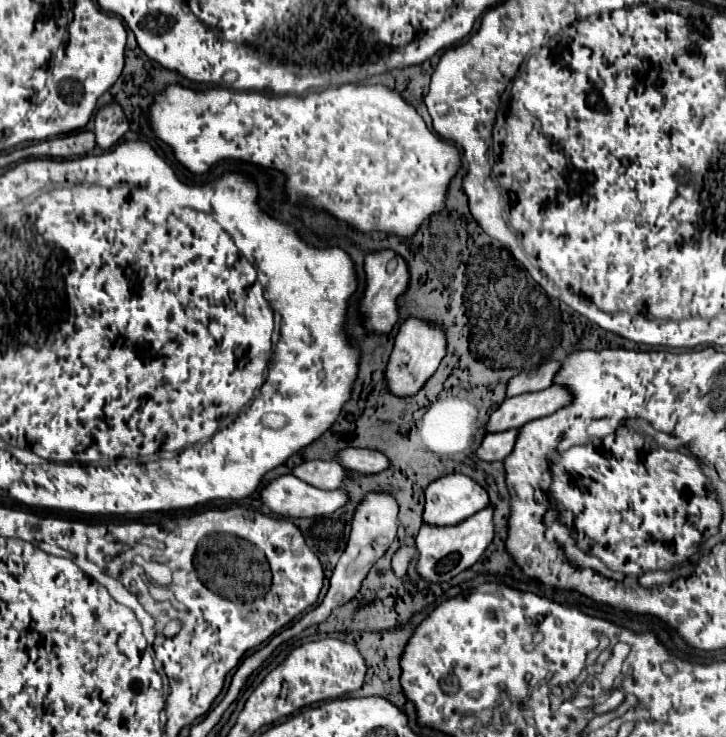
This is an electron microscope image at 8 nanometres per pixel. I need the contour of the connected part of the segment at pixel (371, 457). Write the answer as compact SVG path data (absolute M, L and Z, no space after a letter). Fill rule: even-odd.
M344 449L338 453L338 459L346 469L358 473L382 473L390 467L388 457L374 449Z

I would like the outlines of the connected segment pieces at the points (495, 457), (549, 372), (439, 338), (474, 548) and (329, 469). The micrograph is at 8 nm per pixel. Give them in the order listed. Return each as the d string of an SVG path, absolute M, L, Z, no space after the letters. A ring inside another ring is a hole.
M520 429L488 433L478 449L478 457L484 461L504 461L512 453L518 433L520 433Z
M550 361L536 369L520 373L508 383L508 395L514 397L514 395L530 393L530 391L542 391L554 383L554 377L560 369L562 369L560 361Z
M408 317L396 335L396 343L390 355L390 365L388 365L388 387L392 393L400 397L410 397L422 389L426 379L434 375L438 369L440 361L446 357L446 331L442 329L440 323L430 323L428 319L418 319L418 317Z
M486 507L478 511L476 515L468 517L466 521L450 527L440 525L428 525L424 523L418 537L416 537L416 551L418 551L418 573L426 577L432 583L442 583L458 575L460 571L472 567L480 555L486 551L486 547L494 539L494 519L492 519L492 507ZM420 551L428 551L426 555L420 555Z
M304 461L292 473L318 489L340 489L346 475L344 467L336 461Z

